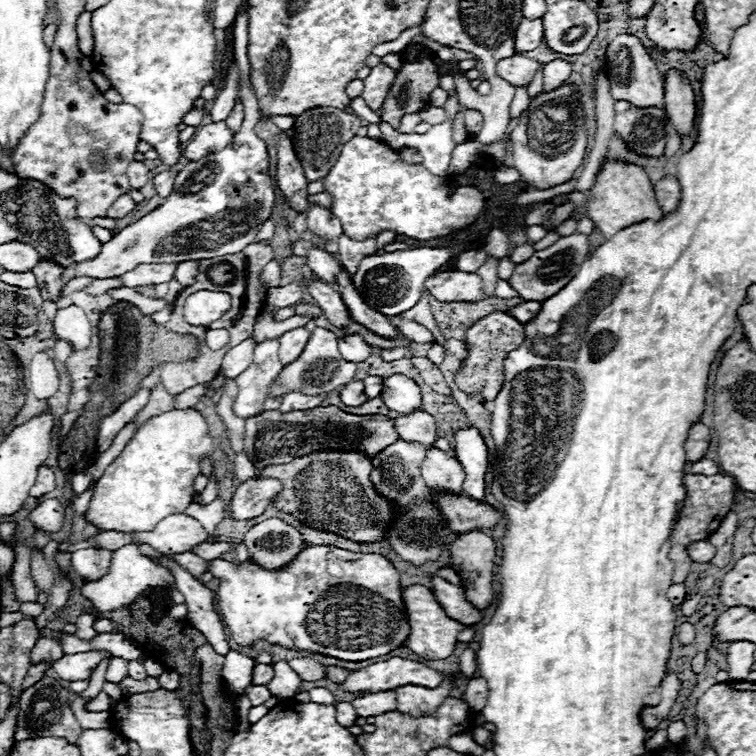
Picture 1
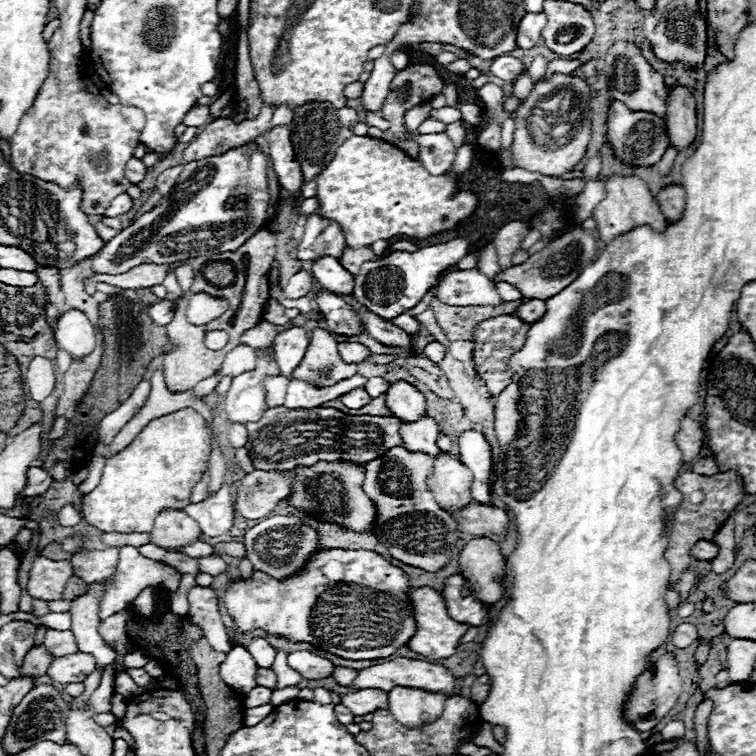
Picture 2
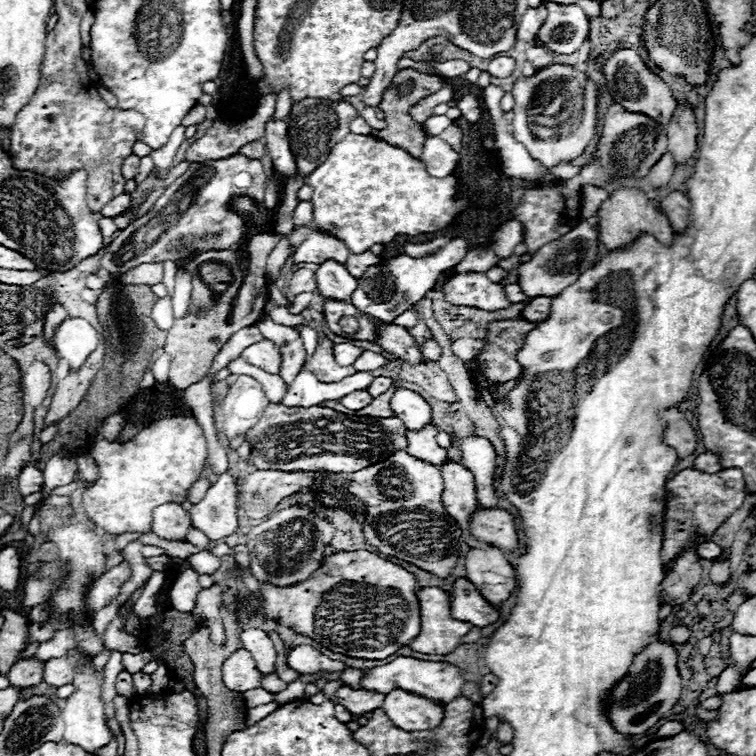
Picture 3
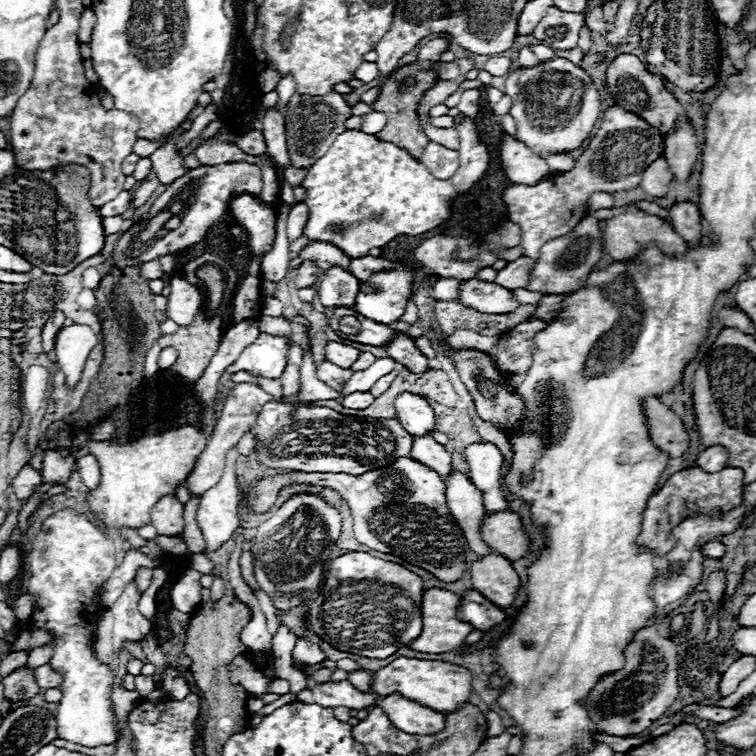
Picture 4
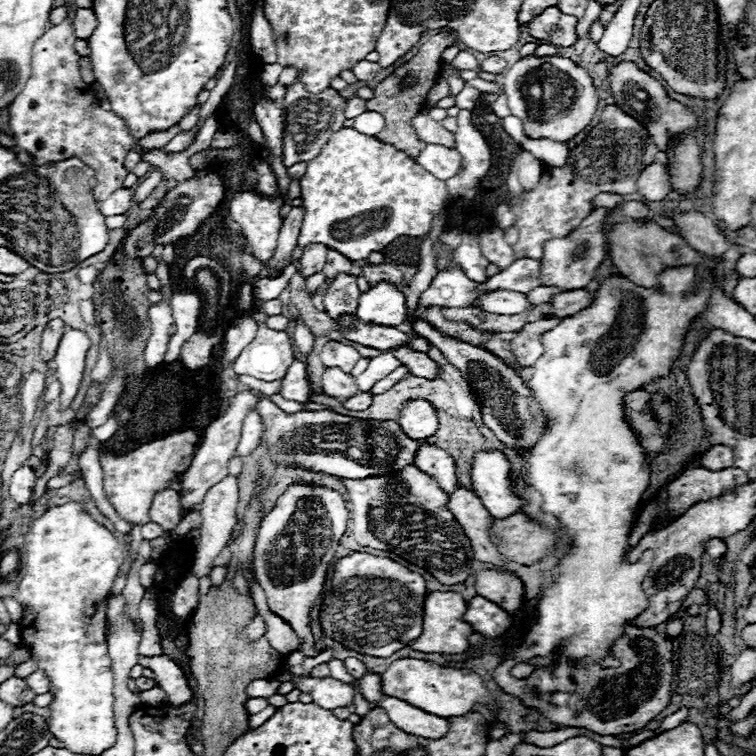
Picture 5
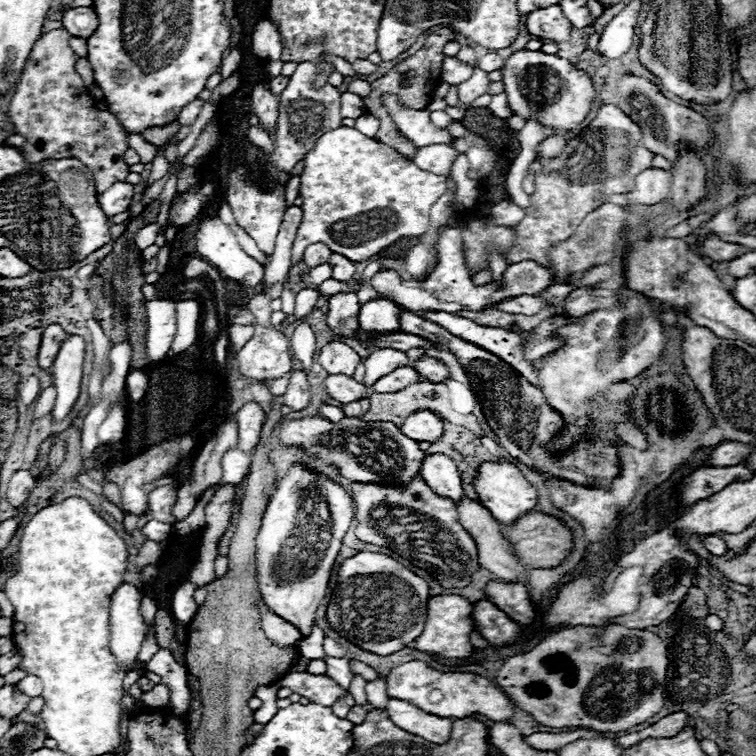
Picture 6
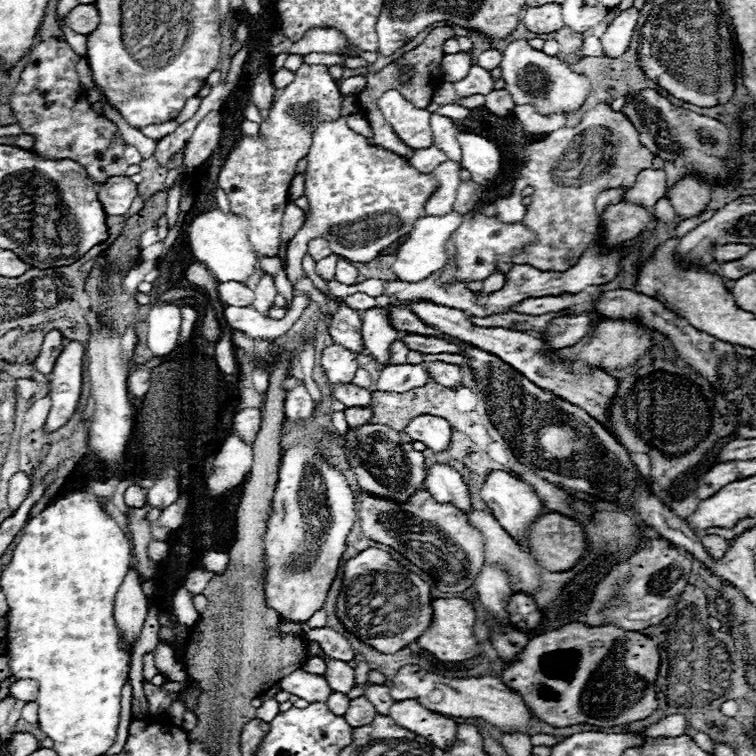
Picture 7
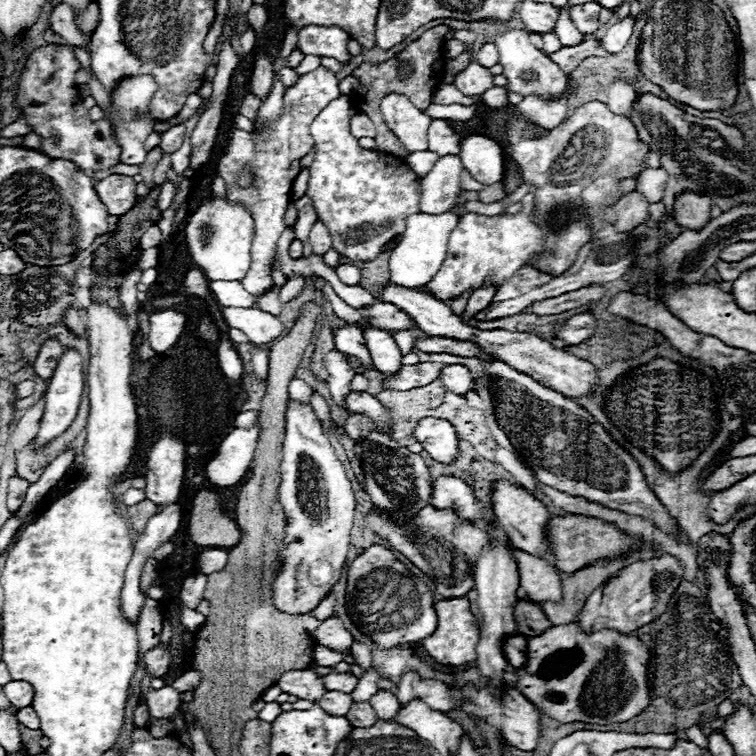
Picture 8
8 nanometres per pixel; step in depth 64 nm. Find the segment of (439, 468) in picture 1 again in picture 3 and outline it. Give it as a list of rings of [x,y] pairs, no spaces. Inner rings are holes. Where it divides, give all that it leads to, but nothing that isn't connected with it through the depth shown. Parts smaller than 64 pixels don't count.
[[[444,462],[440,466],[440,474],[444,480],[444,492],[442,492],[442,504],[446,512],[460,524],[460,528],[466,534],[466,544],[470,548],[480,548],[482,542],[472,536],[470,522],[472,514],[480,510],[478,504],[478,494],[476,494],[476,484],[470,474],[462,464],[454,462]]]

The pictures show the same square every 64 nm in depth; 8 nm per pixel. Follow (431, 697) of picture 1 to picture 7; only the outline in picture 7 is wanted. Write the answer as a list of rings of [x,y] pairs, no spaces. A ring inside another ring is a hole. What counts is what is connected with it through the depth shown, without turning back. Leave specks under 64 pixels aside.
[[[416,700],[396,702],[390,708],[390,718],[398,726],[412,730],[418,736],[424,736],[428,742],[432,742],[440,750],[450,750],[450,746],[456,742],[458,724],[444,714],[430,712]]]

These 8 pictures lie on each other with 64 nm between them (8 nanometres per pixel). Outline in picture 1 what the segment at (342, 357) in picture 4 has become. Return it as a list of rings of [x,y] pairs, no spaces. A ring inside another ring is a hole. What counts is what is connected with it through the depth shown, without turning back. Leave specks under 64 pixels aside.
[[[346,334],[346,338],[338,340],[338,348],[348,362],[364,362],[372,352],[372,348],[356,334]]]

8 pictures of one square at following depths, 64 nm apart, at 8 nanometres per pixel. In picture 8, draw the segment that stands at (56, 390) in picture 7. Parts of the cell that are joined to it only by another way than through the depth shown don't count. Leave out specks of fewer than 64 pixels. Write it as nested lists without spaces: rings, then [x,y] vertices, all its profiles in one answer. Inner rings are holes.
[[[66,350],[54,370],[54,376],[48,382],[46,396],[44,396],[44,414],[40,420],[40,430],[36,438],[32,440],[34,450],[42,450],[46,444],[50,444],[54,438],[64,434],[74,418],[78,416],[80,400],[82,400],[82,390],[84,390],[84,372],[82,372],[82,358],[76,350]]]

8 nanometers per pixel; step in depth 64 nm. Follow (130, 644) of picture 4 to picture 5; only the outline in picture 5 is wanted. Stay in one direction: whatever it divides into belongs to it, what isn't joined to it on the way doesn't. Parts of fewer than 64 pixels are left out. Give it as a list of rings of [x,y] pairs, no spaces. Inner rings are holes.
[[[160,654],[160,656],[140,656],[140,664],[144,668],[150,668],[156,674],[156,684],[168,694],[168,702],[176,708],[188,704],[192,700],[192,690],[186,682],[184,670],[170,660],[170,656]]]

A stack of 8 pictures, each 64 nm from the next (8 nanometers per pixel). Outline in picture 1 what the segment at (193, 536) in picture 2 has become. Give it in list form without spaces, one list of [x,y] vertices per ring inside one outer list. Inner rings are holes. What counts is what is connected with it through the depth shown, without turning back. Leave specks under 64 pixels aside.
[[[170,514],[162,518],[152,532],[134,532],[134,534],[144,544],[150,544],[162,554],[188,552],[192,546],[208,538],[202,524],[186,514]]]

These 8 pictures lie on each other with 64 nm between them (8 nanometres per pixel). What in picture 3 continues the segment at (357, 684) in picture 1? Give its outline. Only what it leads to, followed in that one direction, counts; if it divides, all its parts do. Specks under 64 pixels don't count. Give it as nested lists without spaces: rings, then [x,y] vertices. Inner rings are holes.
[[[400,656],[390,664],[376,666],[372,670],[368,670],[364,680],[362,680],[362,688],[364,690],[374,690],[374,692],[380,692],[380,694],[388,694],[388,692],[400,688],[400,690],[406,690],[410,694],[416,694],[416,696],[422,696],[422,698],[428,698],[432,702],[438,702],[438,704],[446,706],[454,698],[462,696],[464,676],[462,676],[460,668],[456,668],[448,662],[428,662],[428,660],[416,660],[416,658]]]

